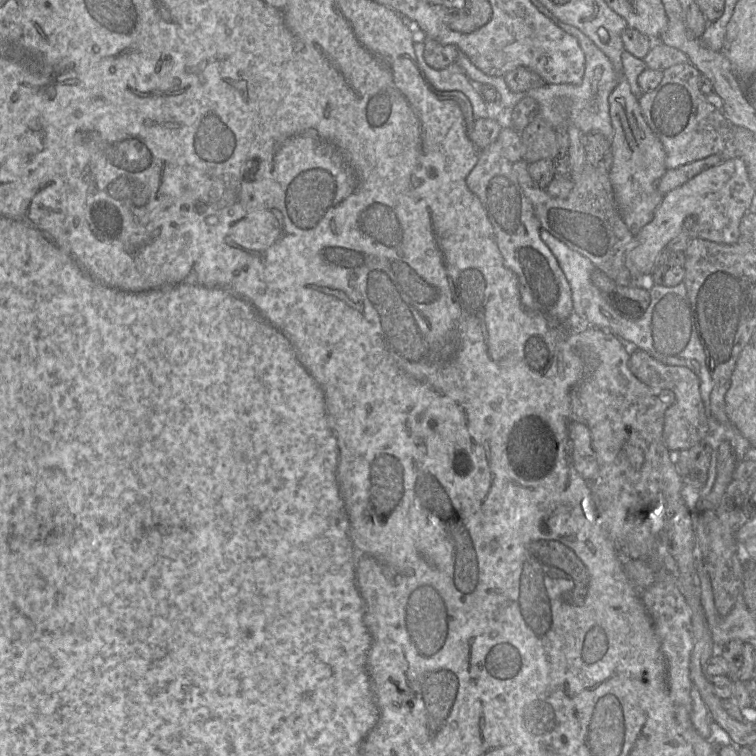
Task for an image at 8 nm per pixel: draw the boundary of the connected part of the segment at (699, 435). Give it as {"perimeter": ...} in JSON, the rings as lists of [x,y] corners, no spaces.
{"perimeter":[[[635,349],[630,354],[628,366],[632,374],[644,384],[655,389],[671,390],[675,395],[674,403],[665,411],[664,416],[664,442],[667,448],[670,451],[682,451],[702,442],[708,431],[708,419],[700,394],[700,379],[698,376],[687,367],[666,365],[641,349]]]}

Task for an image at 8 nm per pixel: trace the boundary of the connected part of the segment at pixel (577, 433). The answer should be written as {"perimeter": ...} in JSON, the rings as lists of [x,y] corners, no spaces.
{"perimeter":[[[571,422],[569,437],[575,469],[585,480],[593,481],[598,475],[599,466],[586,423]]]}

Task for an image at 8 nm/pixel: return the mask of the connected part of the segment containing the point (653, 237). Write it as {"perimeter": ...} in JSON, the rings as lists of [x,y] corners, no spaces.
{"perimeter":[[[740,157],[724,160],[666,193],[653,219],[634,236],[633,243],[626,253],[629,272],[635,278],[652,274],[659,253],[681,232],[684,219],[689,216],[696,218],[695,225],[689,232],[691,239],[701,238],[729,245],[736,243],[740,235],[740,221],[749,210],[754,194],[747,166]]]}

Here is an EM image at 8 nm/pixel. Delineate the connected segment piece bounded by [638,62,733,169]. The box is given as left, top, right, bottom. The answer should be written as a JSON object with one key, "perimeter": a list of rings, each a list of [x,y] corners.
{"perimeter":[[[690,62],[676,64],[663,71],[663,78],[654,90],[638,99],[647,124],[663,144],[667,169],[720,154],[733,137],[732,124],[700,91],[699,76],[699,70]]]}

